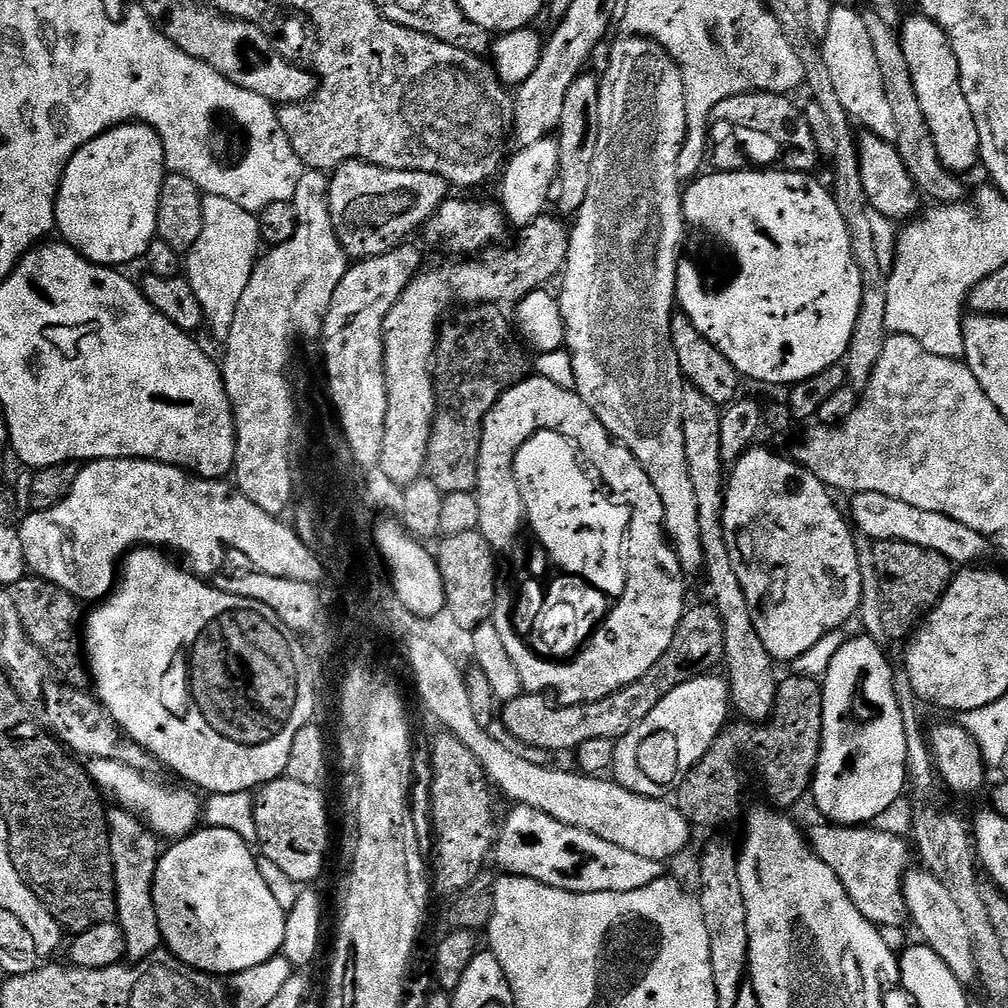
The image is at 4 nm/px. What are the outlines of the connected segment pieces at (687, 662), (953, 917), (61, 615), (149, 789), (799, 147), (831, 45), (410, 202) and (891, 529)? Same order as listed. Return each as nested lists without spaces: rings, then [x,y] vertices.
[[[705,602],[697,608],[689,607],[681,618],[670,648],[656,665],[640,680],[610,693],[592,703],[557,707],[542,696],[523,694],[505,703],[502,708],[504,728],[516,740],[528,748],[541,748],[544,752],[568,752],[578,750],[592,740],[615,742],[630,734],[678,686],[690,682],[696,676],[707,676],[719,669],[724,662],[724,623],[718,610]]]
[[[908,871],[903,884],[904,898],[911,923],[915,924],[920,932],[923,943],[934,950],[946,966],[950,967],[950,972],[954,974],[959,984],[966,990],[977,989],[980,976],[976,968],[969,929],[963,921],[963,915],[942,882],[930,871],[919,871]]]
[[[27,576],[8,589],[27,636],[46,654],[47,660],[55,666],[57,673],[65,677],[67,685],[85,689],[89,685],[90,676],[81,658],[82,638],[78,633],[84,616],[83,610],[80,610],[81,603],[69,592],[37,576]]]
[[[89,759],[86,769],[89,778],[101,793],[109,792],[120,803],[117,805],[123,811],[131,812],[133,816],[147,824],[157,837],[165,841],[168,839],[168,842],[175,842],[197,831],[202,820],[202,800],[195,791],[187,787],[184,787],[185,789],[167,788],[164,784],[156,784],[160,782],[145,776],[136,769],[131,769],[130,766],[123,765],[121,761]]]
[[[747,92],[742,95],[735,95],[734,98],[721,99],[712,111],[713,122],[710,126],[710,137],[714,142],[712,152],[712,166],[715,171],[732,172],[743,169],[748,156],[746,148],[752,148],[750,152],[751,160],[756,163],[753,165],[766,168],[772,166],[780,155],[796,152],[792,158],[798,162],[797,169],[803,172],[813,171],[812,168],[817,164],[820,151],[815,144],[813,132],[807,124],[803,111],[790,101],[787,95],[773,94],[771,92]]]
[[[848,6],[836,7],[828,18],[828,28],[824,34],[824,42],[820,44],[820,51],[836,95],[849,117],[856,122],[858,120],[863,129],[876,137],[891,144],[897,143],[899,130],[892,107],[888,103],[886,79],[861,13]]]
[[[349,160],[333,171],[328,186],[328,206],[332,210],[333,221],[337,227],[343,228],[350,224],[352,208],[367,202],[382,200],[382,232],[384,232],[384,252],[391,252],[401,242],[407,241],[416,228],[421,229],[429,218],[441,207],[449,197],[450,185],[440,175],[426,171],[390,171],[388,168],[366,164],[363,160]]]
[[[858,493],[853,495],[850,501],[852,501],[851,523],[857,529],[860,527],[868,535],[869,541],[899,540],[901,544],[913,544],[931,552],[940,552],[956,566],[972,566],[977,562],[987,561],[984,559],[987,558],[988,552],[990,553],[988,539],[978,534],[978,530],[970,530],[970,526],[954,522],[954,518],[906,506],[906,502],[898,498],[888,498],[886,494]]]

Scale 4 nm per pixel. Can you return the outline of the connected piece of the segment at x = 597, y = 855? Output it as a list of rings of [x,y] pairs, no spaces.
[[[516,806],[509,814],[508,821],[503,821],[498,843],[494,848],[494,860],[497,860],[512,878],[530,880],[545,888],[557,888],[567,892],[594,894],[595,892],[629,892],[642,890],[650,886],[650,882],[661,879],[665,875],[665,865],[641,855],[632,854],[611,842],[603,841],[586,830],[575,829],[574,826],[563,825],[555,821],[549,814],[540,813],[536,809]]]

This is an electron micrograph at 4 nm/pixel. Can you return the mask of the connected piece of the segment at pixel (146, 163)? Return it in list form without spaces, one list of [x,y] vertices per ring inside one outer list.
[[[122,124],[118,128],[111,128],[110,131],[102,133],[98,139],[83,144],[64,170],[64,176],[60,179],[60,190],[56,194],[56,228],[61,232],[63,243],[69,248],[76,249],[80,255],[85,256],[92,264],[103,264],[106,268],[119,269],[120,264],[132,264],[139,256],[144,256],[151,246],[152,240],[157,239],[157,220],[159,218],[161,205],[161,192],[166,177],[166,157],[164,155],[164,141],[152,131],[146,124]]]

